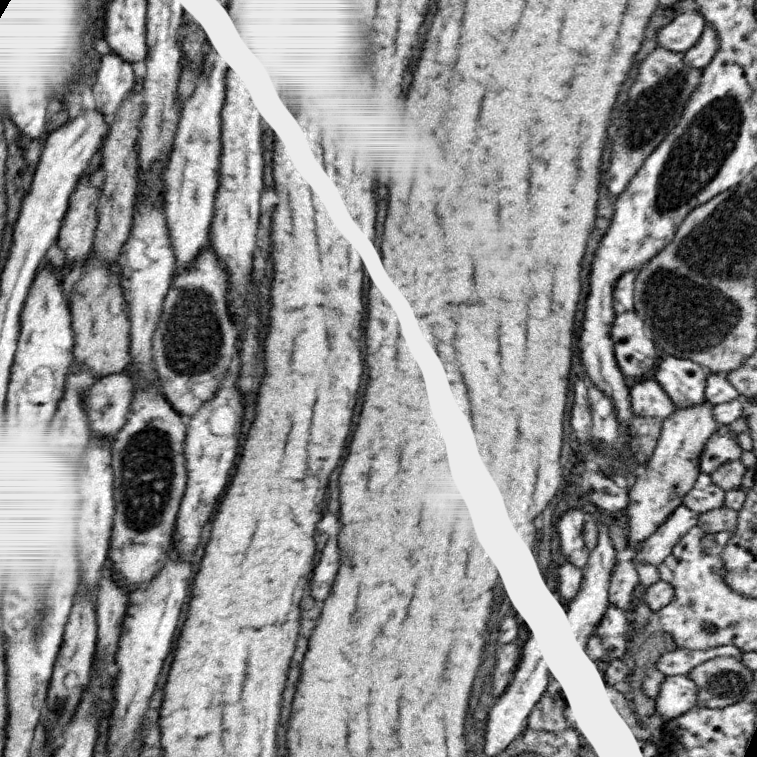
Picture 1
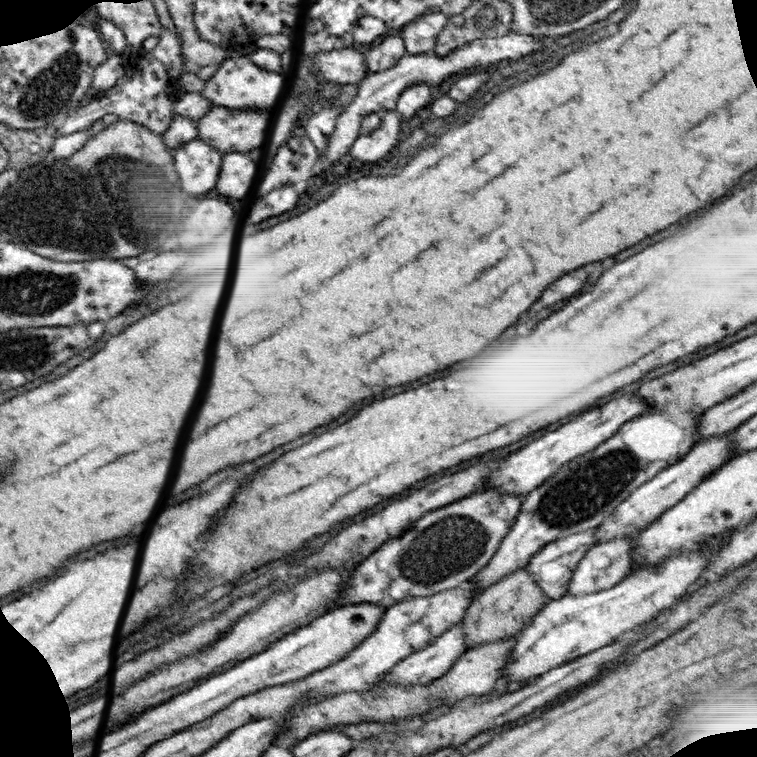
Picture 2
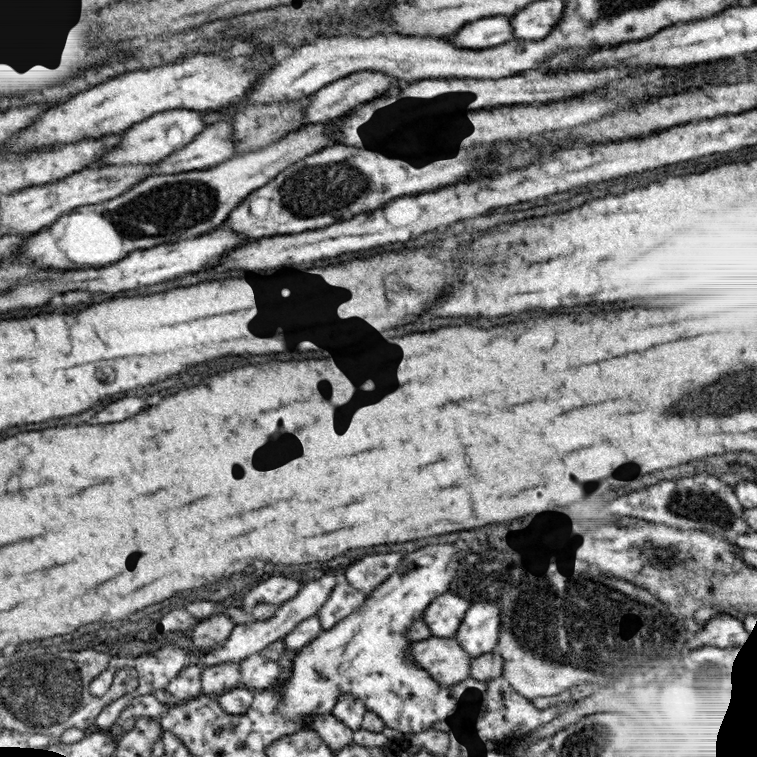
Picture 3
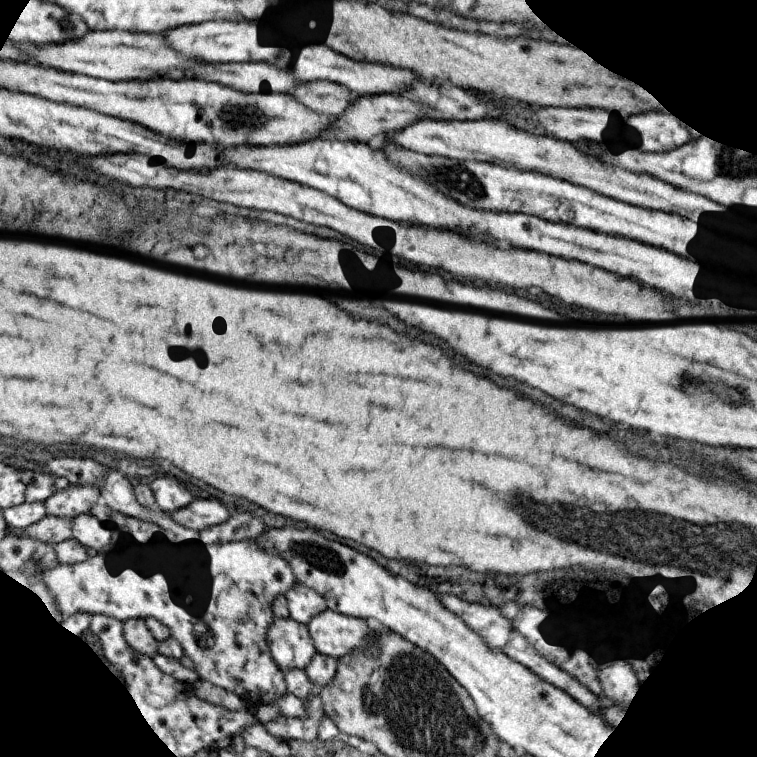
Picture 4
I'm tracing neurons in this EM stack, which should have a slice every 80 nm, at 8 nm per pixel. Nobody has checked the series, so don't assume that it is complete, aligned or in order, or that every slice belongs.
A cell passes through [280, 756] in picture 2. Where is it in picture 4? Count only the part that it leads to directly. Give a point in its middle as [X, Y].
[660, 132]

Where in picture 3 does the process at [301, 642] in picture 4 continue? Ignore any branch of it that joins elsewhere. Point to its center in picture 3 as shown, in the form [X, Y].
[445, 661]

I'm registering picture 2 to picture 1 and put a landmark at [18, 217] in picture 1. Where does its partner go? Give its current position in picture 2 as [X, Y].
[467, 746]

